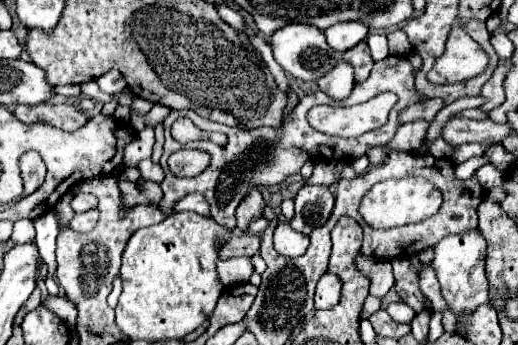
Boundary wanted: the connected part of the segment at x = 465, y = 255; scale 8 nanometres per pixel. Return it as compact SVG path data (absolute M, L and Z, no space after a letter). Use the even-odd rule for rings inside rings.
M478 230L448 236L434 246L434 260L430 266L434 268L436 278L442 286L444 300L448 302L450 310L458 318L460 318L460 312L464 312L464 310L472 312L478 308L478 304L490 302L488 280L484 274L484 262L486 262L484 258L486 258L486 240L484 240L482 232L478 232Z

